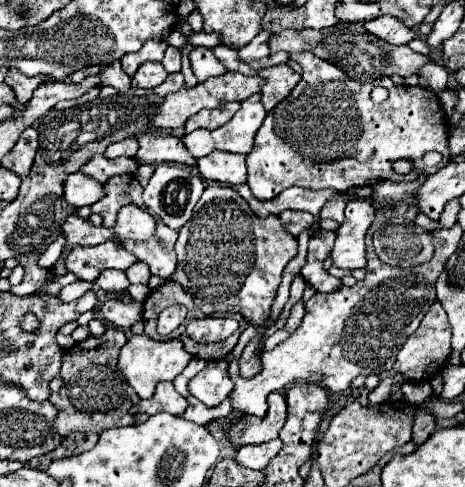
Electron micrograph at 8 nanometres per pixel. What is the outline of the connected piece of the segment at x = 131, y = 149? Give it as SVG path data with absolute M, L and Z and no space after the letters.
M126 138L122 142L110 144L104 152L106 158L116 158L116 156L134 156L138 152L138 140L136 138Z

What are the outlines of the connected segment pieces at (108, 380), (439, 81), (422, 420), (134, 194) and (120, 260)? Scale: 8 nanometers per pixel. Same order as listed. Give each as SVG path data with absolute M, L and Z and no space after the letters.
M108 328L102 336L90 336L84 342L78 342L70 350L66 350L62 364L64 386L58 392L50 394L50 402L58 408L54 428L62 438L66 438L72 432L100 434L106 428L134 424L130 408L136 406L140 398L116 368L120 348L126 342L128 338L122 330Z
M436 62L424 64L424 68L420 68L418 76L422 76L428 82L428 88L432 92L436 92L436 94L442 92L446 88L446 84L448 84L448 72L446 72L446 68L438 66Z
M420 406L416 410L416 418L414 418L414 428L412 428L412 442L416 442L416 446L424 444L428 440L428 436L434 432L434 418Z
M114 176L104 184L106 196L92 206L92 212L98 212L104 218L104 226L112 228L116 214L126 204L142 204L142 186L134 176Z
M104 242L100 246L90 246L90 248L78 246L66 258L68 270L86 282L96 280L96 276L100 276L100 272L108 268L128 270L134 262L136 256L132 256L118 242Z

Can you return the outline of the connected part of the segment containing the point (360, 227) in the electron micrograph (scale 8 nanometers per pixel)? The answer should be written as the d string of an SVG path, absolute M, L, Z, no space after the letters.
M350 200L346 206L346 220L336 230L338 238L332 250L332 262L340 268L364 268L366 246L364 238L376 218L376 208L366 200Z

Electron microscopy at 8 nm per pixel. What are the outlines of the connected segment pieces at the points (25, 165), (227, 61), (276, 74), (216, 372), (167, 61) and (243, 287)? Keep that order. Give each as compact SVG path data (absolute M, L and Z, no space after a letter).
M26 128L20 134L16 146L4 156L2 166L12 170L14 174L18 174L20 178L24 178L24 176L28 176L28 172L34 164L36 150L38 150L38 132L34 128Z
M218 46L218 48L214 48L214 54L216 54L216 58L218 58L228 70L234 70L234 62L242 62L240 56L238 56L238 50L228 48L228 46Z
M244 62L240 66L246 70L242 74L256 74L256 76L264 78L264 84L262 84L262 104L264 104L266 110L272 110L278 102L282 102L292 92L292 88L300 82L300 74L294 72L292 68L288 68L288 64L262 68L262 70L252 70Z
M224 360L208 362L206 368L188 382L190 394L202 400L206 406L218 406L234 388L226 368L228 364Z
M168 46L164 52L164 58L162 58L162 66L168 72L180 72L180 50L174 46Z
M212 184L204 190L194 208L192 220L180 228L180 236L176 240L178 266L168 280L190 292L194 304L204 314L240 312L250 326L258 326L262 330L240 356L240 374L244 378L256 376L262 368L262 360L256 350L262 344L264 330L274 324L274 320L268 318L280 286L282 270L296 254L296 238L290 232L284 232L278 216L258 218L238 192L222 184Z

